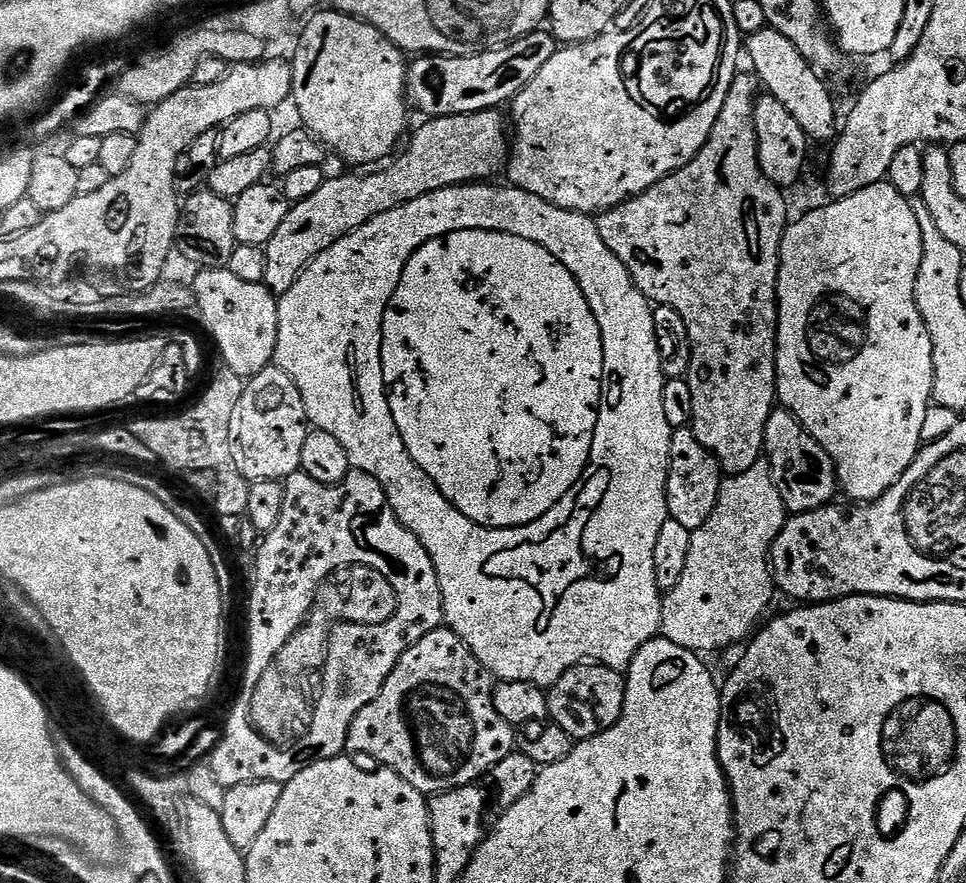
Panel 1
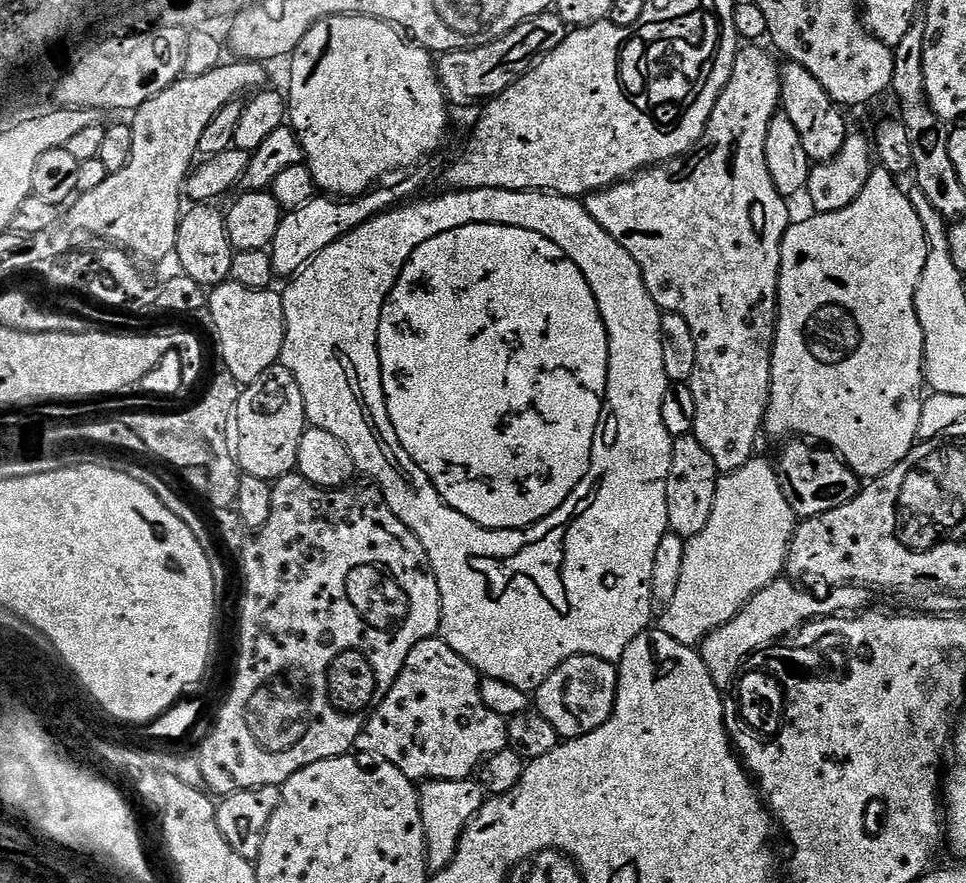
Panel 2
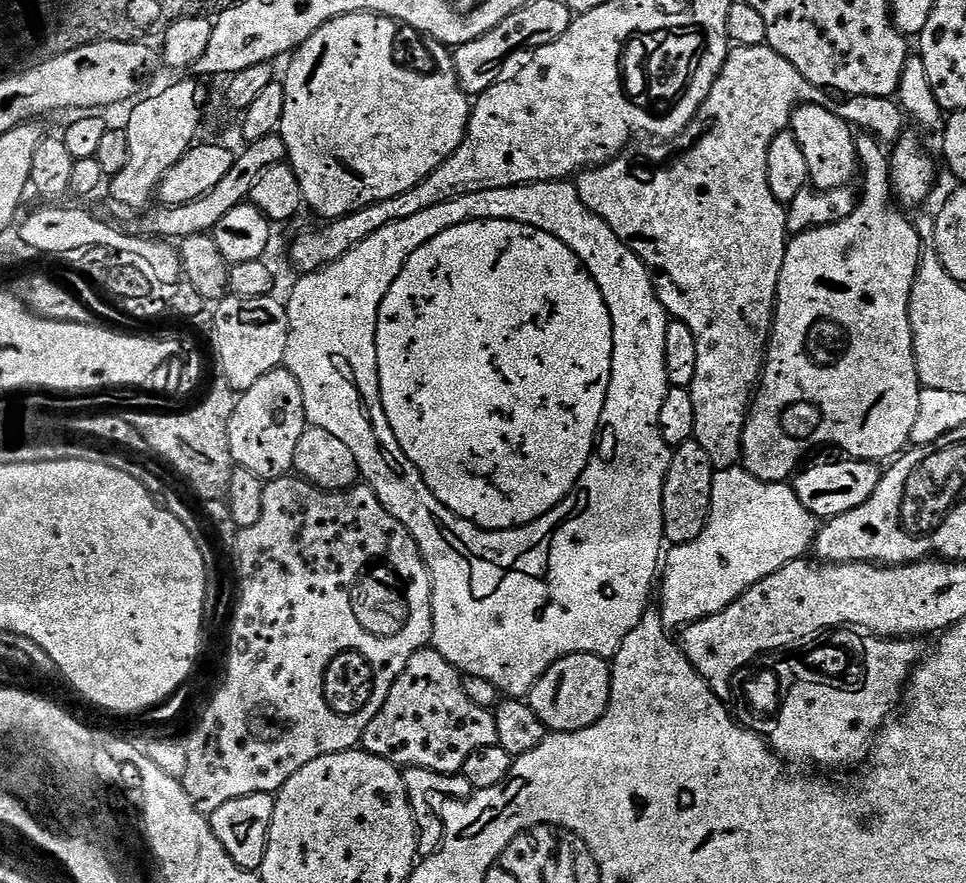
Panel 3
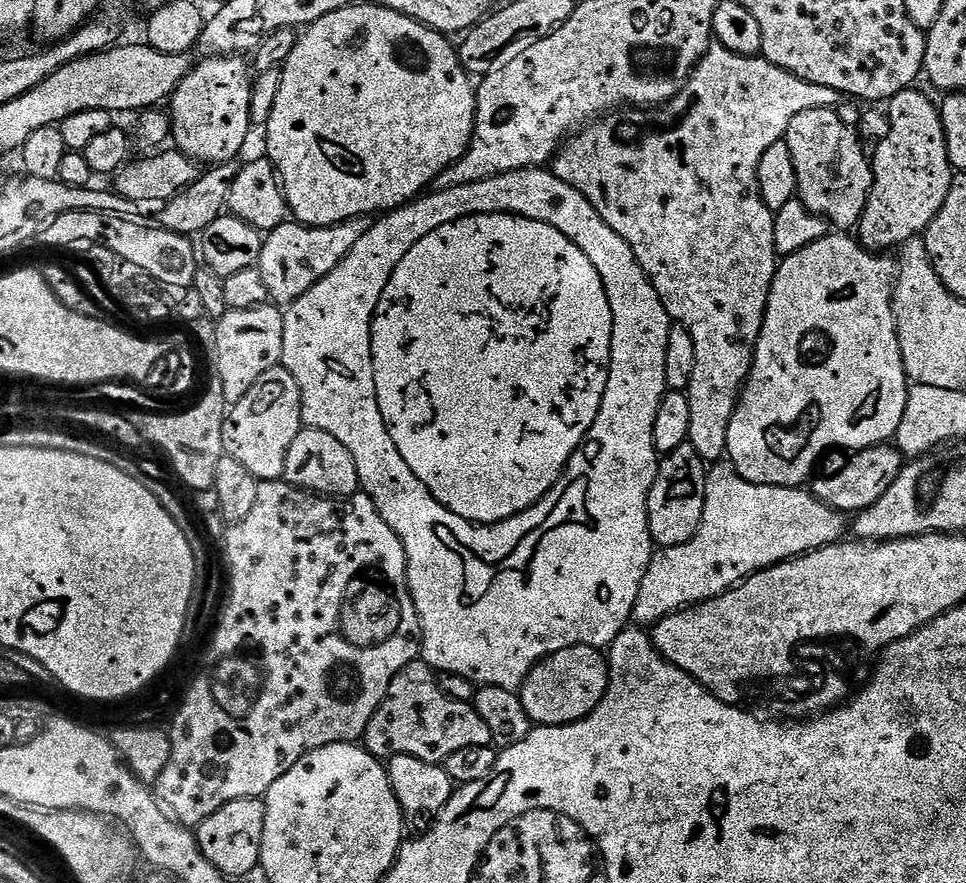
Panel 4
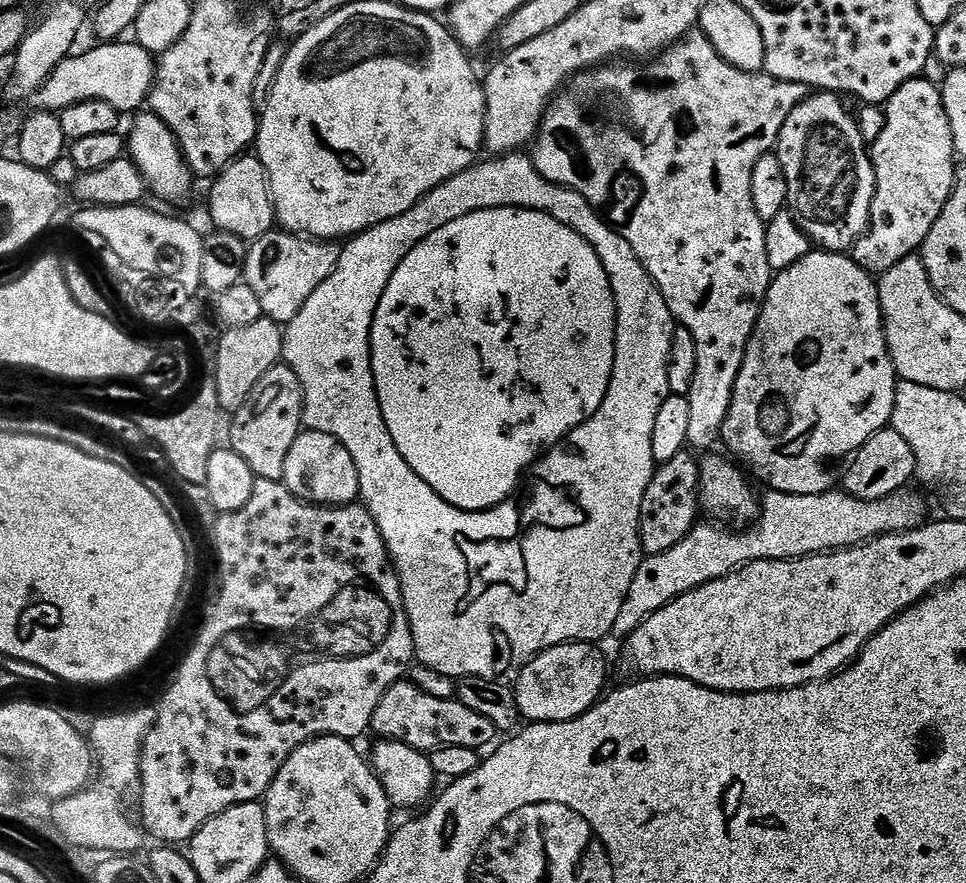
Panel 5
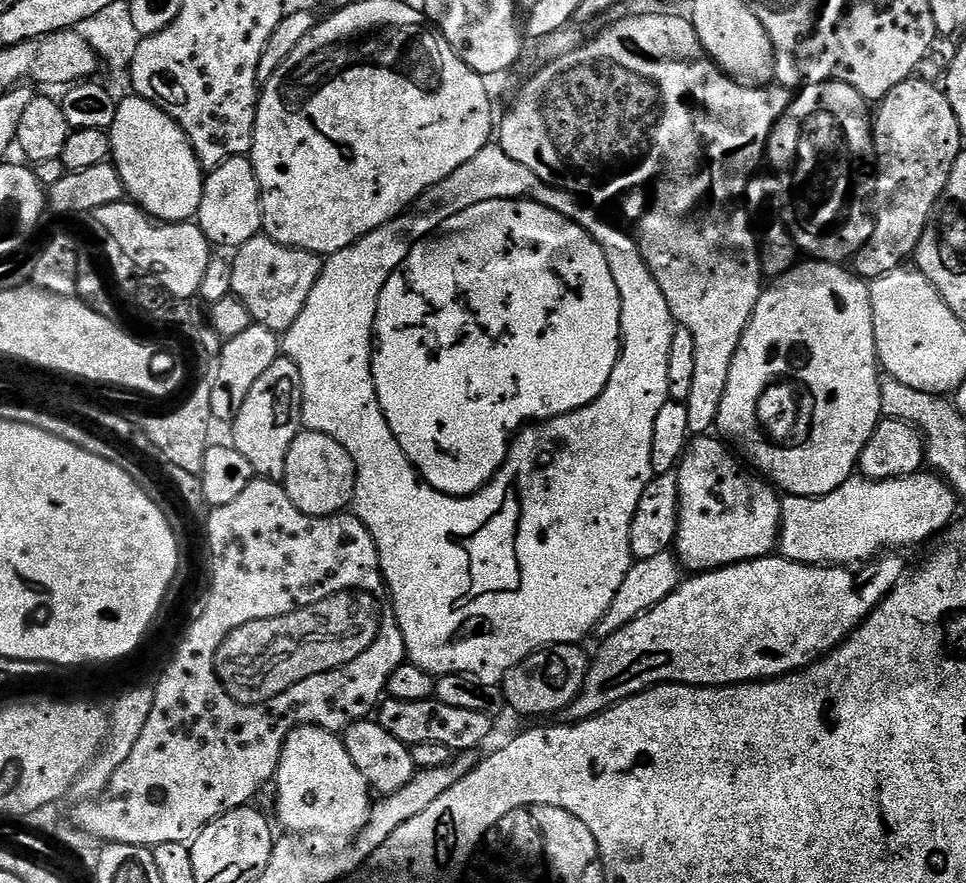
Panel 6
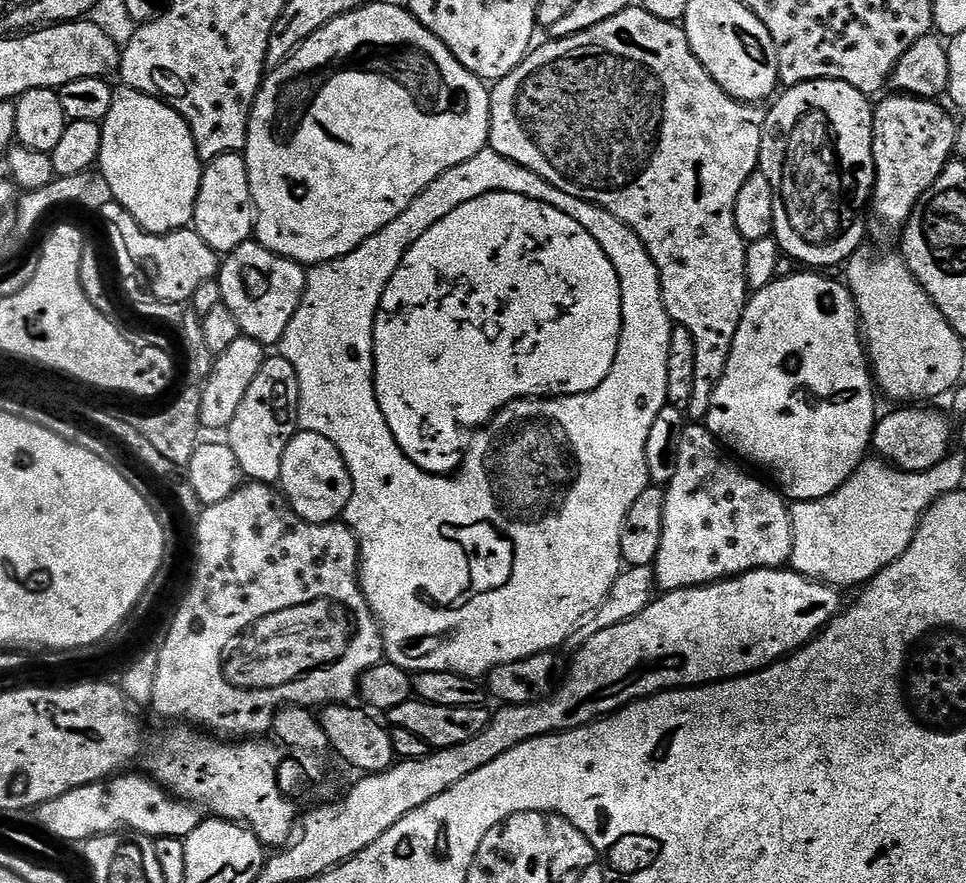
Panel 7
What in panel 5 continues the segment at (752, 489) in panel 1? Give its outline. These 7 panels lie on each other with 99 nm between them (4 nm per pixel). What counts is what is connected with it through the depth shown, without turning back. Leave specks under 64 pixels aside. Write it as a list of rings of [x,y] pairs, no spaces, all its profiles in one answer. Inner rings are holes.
[[[829,490],[817,496],[773,491],[767,495],[760,504],[759,516],[751,526],[741,531],[744,532],[741,536],[736,532],[728,533],[724,529],[727,527],[719,523],[700,522],[690,535],[678,542],[678,546],[666,550],[666,554],[644,556],[634,582],[630,582],[622,610],[618,610],[616,620],[612,623],[611,635],[626,638],[638,630],[638,626],[642,626],[650,614],[662,610],[662,606],[674,602],[674,598],[735,572],[742,564],[740,552],[745,561],[798,560],[802,556],[852,548],[865,540],[887,536],[889,532],[919,528],[926,520],[924,500],[915,496],[912,490],[901,490],[881,500],[859,500],[843,490]]]

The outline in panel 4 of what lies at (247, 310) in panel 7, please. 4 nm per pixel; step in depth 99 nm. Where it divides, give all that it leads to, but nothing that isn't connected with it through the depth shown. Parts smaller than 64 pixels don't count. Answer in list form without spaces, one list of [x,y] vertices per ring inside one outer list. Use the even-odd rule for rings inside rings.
[[[364,218],[347,220],[329,228],[312,228],[309,224],[285,222],[267,233],[258,267],[262,282],[266,282],[269,301],[276,306],[287,306],[302,298],[306,290],[322,282],[322,278],[326,278],[326,274],[330,274],[330,270],[334,270],[334,266],[338,266],[338,262],[342,262],[350,250],[354,250],[358,238],[366,234],[369,226],[369,221]]]

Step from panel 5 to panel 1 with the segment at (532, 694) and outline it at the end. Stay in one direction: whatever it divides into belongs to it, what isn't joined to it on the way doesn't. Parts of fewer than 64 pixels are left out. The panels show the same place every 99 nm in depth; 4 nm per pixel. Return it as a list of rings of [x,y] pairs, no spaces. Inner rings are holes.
[[[589,662],[579,664],[562,674],[558,682],[547,689],[548,693],[548,715],[566,734],[570,734],[573,741],[589,740],[606,730],[610,730],[619,720],[624,705],[624,681],[625,677],[615,668],[608,668],[604,664]]]

